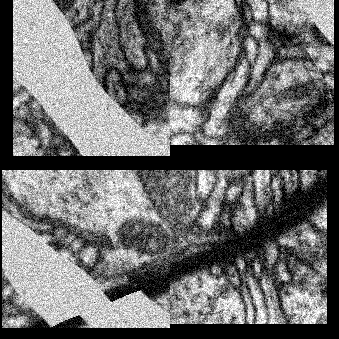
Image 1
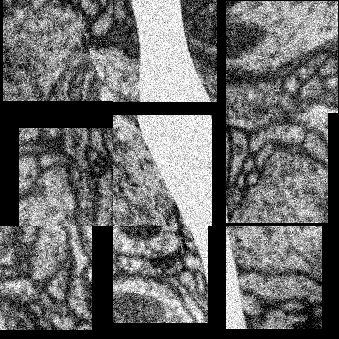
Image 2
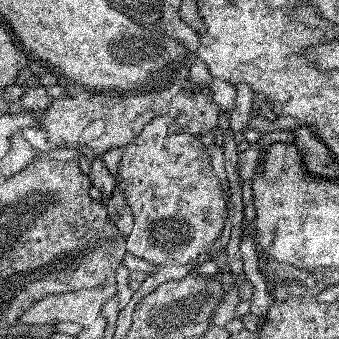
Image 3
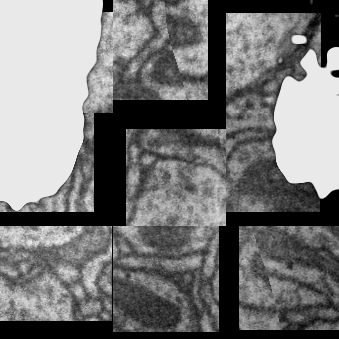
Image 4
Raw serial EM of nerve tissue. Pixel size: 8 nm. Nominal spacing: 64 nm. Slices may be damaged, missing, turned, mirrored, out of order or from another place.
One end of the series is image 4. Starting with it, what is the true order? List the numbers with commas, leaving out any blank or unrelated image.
4, 3, 2, 1

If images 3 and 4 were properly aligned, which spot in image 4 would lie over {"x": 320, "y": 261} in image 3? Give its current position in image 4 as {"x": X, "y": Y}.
{"x": 16, "y": 248}

